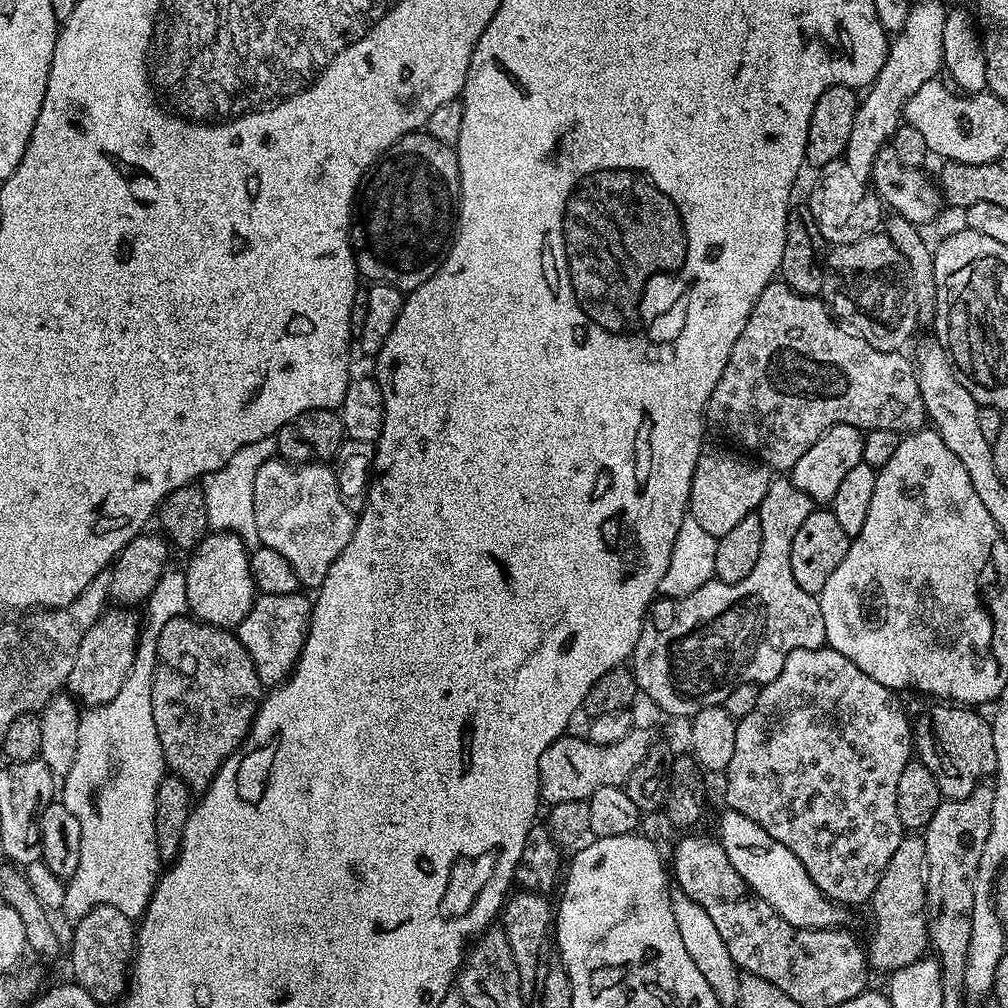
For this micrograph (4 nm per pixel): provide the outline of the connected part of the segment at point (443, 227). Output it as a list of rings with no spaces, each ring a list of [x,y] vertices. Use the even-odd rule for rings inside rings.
[[[424,130],[403,136],[380,157],[363,181],[358,196],[358,227],[354,232],[357,273],[363,279],[365,276],[368,282],[389,284],[401,290],[422,286],[426,278],[439,270],[440,263],[448,255],[450,241],[454,236],[454,221],[458,216],[459,195],[460,171],[455,147],[438,142]]]

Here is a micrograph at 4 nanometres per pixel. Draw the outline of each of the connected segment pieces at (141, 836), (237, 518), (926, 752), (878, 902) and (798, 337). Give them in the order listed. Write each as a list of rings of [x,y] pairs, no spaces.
[[[165,570],[146,602],[148,620],[146,616],[146,627],[136,647],[134,666],[122,690],[108,704],[100,705],[100,720],[84,718],[80,721],[78,754],[70,775],[72,792],[76,796],[63,797],[62,800],[82,826],[82,858],[78,862],[76,875],[67,881],[62,909],[63,915],[68,915],[72,922],[80,921],[103,904],[122,910],[122,914],[134,922],[139,921],[148,908],[156,881],[162,872],[162,844],[156,838],[156,795],[158,786],[164,781],[166,765],[162,742],[158,738],[158,726],[152,713],[152,675],[156,672],[156,644],[160,631],[174,618],[188,612],[184,572],[172,571]]]
[[[269,438],[250,442],[226,462],[217,472],[210,473],[203,481],[206,500],[206,518],[208,527],[212,532],[233,532],[244,543],[252,540],[252,536],[258,539],[258,522],[254,522],[254,476],[267,461],[277,455],[275,439]]]
[[[936,702],[920,717],[915,717],[912,729],[914,752],[919,763],[934,774],[938,790],[945,800],[965,800],[975,788],[996,770],[996,751],[991,723],[979,716],[979,711],[968,706],[953,706],[948,702]]]
[[[916,834],[905,835],[898,850],[894,850],[890,862],[880,875],[878,886],[870,901],[872,920],[876,929],[872,932],[872,941],[866,944],[866,959],[873,969],[891,974],[900,967],[910,966],[929,951],[928,921],[926,919],[926,886],[924,870],[926,868],[926,846]]]
[[[783,282],[770,283],[766,286],[766,290],[762,290],[762,294],[758,294],[758,302],[754,302],[754,310],[750,310],[750,318],[746,318],[746,326],[742,330],[742,334],[738,334],[738,342],[734,342],[734,350],[730,350],[730,358],[722,370],[722,378],[718,378],[718,386],[714,386],[714,390],[710,394],[706,413],[707,423],[711,427],[713,424],[722,435],[729,436],[734,443],[741,444],[741,446],[736,446],[767,464],[772,470],[777,470],[776,468],[791,470],[798,462],[798,458],[802,458],[802,454],[806,454],[806,450],[810,450],[813,442],[835,424],[849,424],[861,430],[894,430],[901,434],[919,432],[925,427],[926,413],[920,387],[916,381],[913,361],[909,357],[907,360],[904,355],[903,351],[883,352],[870,346],[867,338],[853,334],[843,323],[838,322],[837,317],[832,315],[823,299],[798,294],[794,290],[790,290],[790,286]]]

